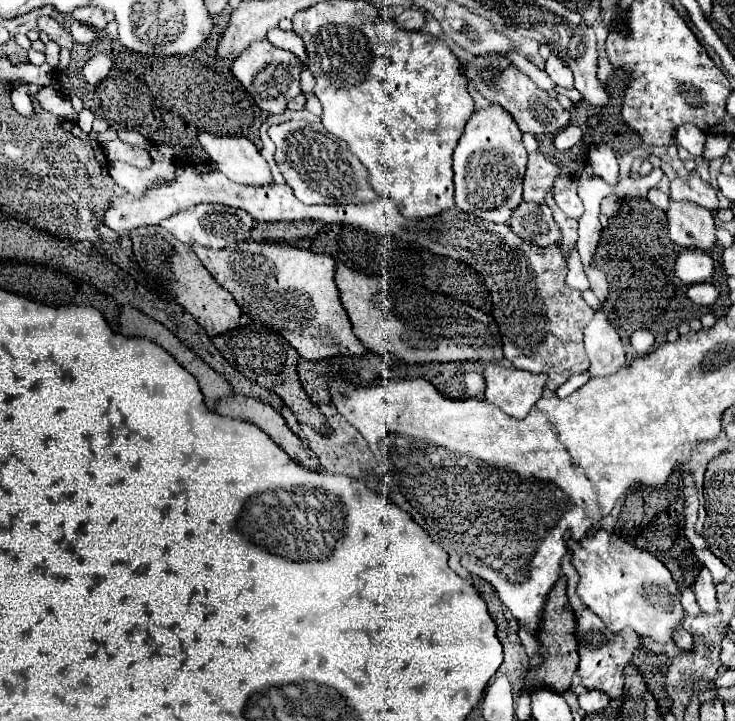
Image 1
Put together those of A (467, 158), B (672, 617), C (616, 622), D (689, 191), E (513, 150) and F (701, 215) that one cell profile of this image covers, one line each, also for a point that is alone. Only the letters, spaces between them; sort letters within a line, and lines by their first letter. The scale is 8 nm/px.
A E
B C
D
F

